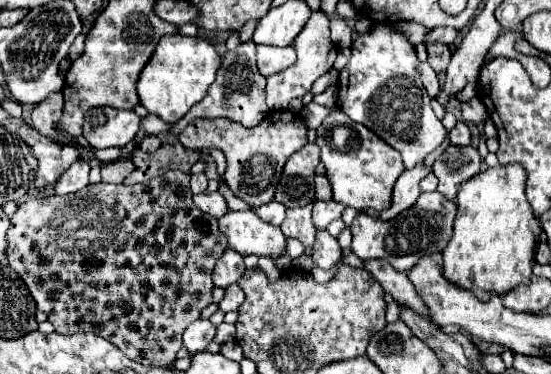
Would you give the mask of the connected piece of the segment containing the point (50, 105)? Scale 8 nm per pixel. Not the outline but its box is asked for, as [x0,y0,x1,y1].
[33,91,67,143]

